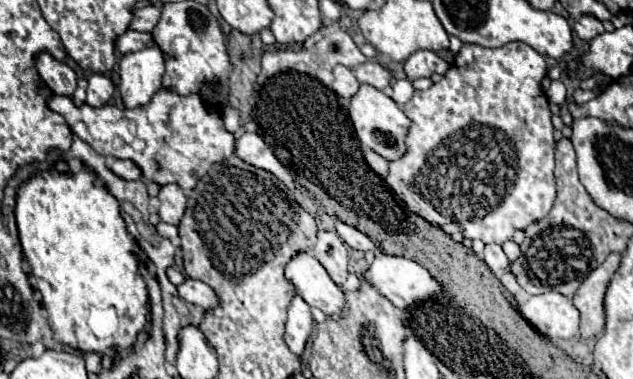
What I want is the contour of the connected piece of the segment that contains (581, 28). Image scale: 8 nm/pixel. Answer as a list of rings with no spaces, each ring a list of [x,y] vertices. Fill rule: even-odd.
[[[581,16],[581,20],[575,22],[573,30],[575,30],[575,34],[577,34],[581,40],[593,40],[595,36],[599,36],[599,34],[605,32],[603,24],[601,24],[595,16]]]

